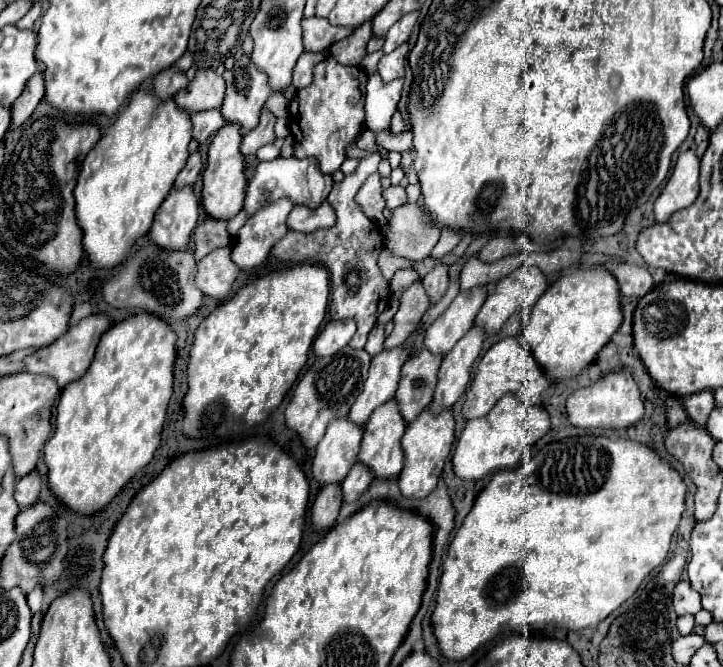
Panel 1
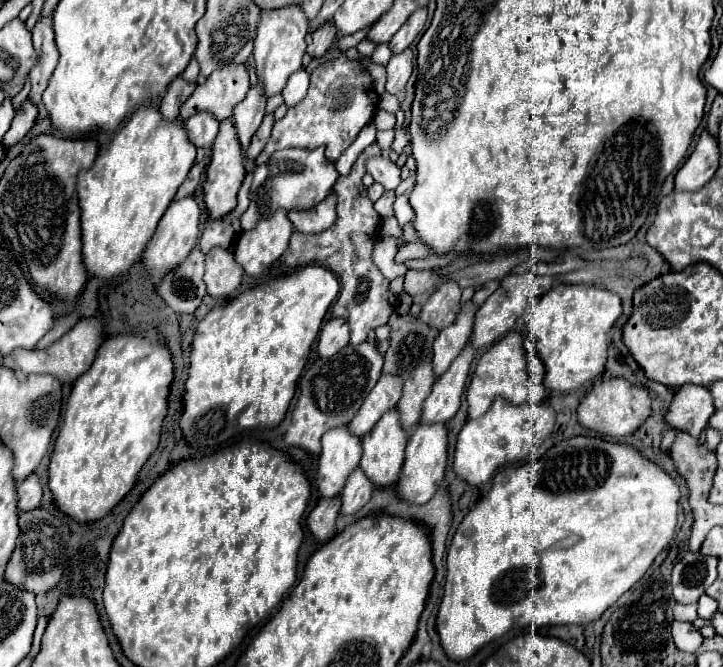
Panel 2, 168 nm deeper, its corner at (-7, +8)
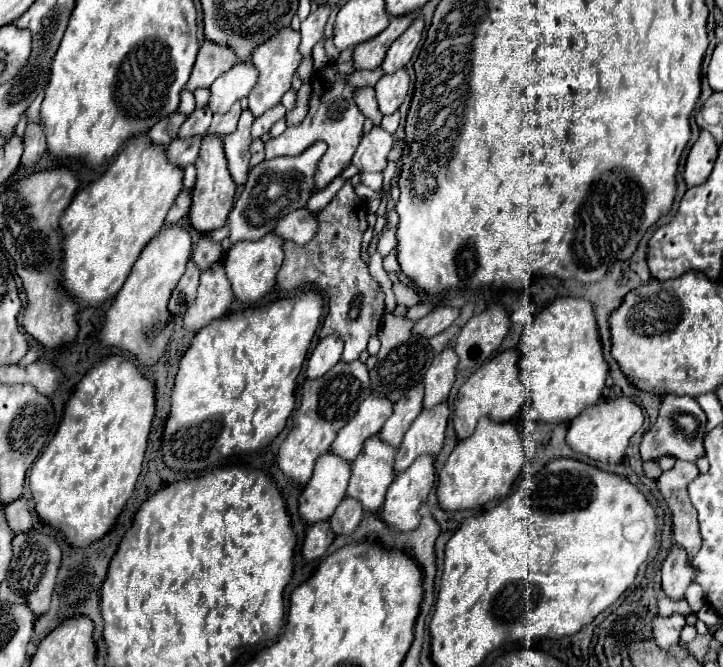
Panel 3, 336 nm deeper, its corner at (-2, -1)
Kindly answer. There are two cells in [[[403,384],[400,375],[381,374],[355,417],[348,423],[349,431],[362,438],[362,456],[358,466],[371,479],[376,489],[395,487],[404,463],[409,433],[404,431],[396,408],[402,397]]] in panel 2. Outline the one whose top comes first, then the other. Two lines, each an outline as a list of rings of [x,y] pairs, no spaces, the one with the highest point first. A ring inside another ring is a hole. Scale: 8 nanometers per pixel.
[[[381,374],[355,417],[348,423],[349,431],[363,438],[385,412],[396,408],[397,402],[402,397],[403,384],[404,380],[400,375]]]
[[[397,408],[389,409],[379,418],[373,429],[362,438],[362,456],[359,467],[371,479],[376,489],[395,487],[404,463],[409,433],[405,432]]]

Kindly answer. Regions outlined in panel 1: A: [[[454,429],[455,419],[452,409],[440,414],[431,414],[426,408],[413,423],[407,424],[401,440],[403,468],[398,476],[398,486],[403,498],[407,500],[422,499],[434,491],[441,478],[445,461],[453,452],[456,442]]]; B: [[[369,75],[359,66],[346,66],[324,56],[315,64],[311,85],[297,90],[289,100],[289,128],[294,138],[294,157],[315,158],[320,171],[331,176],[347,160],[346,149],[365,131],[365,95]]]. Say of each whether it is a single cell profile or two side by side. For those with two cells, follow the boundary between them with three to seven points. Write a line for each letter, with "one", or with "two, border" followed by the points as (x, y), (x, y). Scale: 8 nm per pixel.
A: one
B: one

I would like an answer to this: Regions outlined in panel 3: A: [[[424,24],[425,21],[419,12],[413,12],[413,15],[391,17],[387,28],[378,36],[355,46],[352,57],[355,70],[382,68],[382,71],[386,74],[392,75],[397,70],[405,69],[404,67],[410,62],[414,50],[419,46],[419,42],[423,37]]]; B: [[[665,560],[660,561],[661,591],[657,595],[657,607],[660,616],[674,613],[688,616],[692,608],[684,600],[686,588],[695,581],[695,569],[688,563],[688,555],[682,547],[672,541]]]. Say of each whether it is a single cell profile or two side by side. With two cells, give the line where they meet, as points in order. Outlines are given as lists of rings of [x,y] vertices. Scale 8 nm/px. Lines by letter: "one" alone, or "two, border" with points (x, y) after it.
A: two, border (419, 13), (389, 46), (380, 64), (381, 67)
B: two, border (662, 590), (669, 598), (683, 599)

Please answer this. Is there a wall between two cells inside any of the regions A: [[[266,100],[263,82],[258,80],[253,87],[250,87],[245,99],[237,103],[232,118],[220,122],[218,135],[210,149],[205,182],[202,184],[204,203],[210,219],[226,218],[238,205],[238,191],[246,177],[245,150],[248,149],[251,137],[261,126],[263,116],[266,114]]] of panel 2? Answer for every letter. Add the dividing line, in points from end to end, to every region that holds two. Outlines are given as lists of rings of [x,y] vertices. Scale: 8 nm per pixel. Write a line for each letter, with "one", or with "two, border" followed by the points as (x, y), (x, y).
A: two, border (232, 119), (238, 142), (244, 151)

